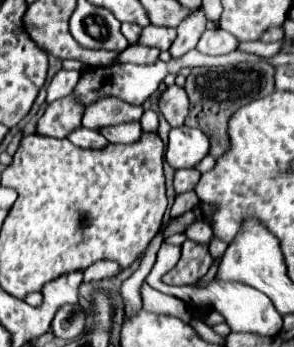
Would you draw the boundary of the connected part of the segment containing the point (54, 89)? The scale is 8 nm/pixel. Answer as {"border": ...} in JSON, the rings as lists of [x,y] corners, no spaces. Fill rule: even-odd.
{"border":[[[59,70],[47,88],[47,102],[51,104],[57,98],[65,98],[67,94],[71,94],[75,90],[79,78],[81,78],[81,74],[75,70]]]}

